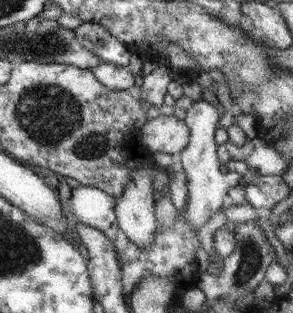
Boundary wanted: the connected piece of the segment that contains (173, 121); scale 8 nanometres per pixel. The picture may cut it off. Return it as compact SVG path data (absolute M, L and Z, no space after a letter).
M160 115L143 126L142 140L153 152L164 152L174 157L185 150L190 142L190 127L174 115Z

